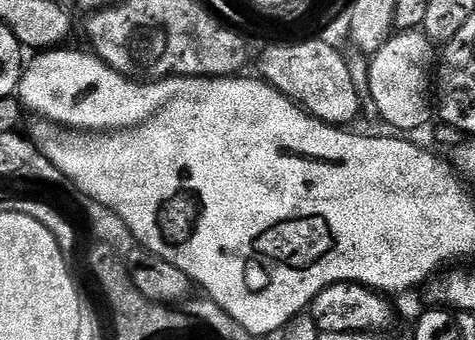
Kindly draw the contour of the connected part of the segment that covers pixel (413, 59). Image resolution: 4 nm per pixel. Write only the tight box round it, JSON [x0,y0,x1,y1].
[370,31,435,131]

